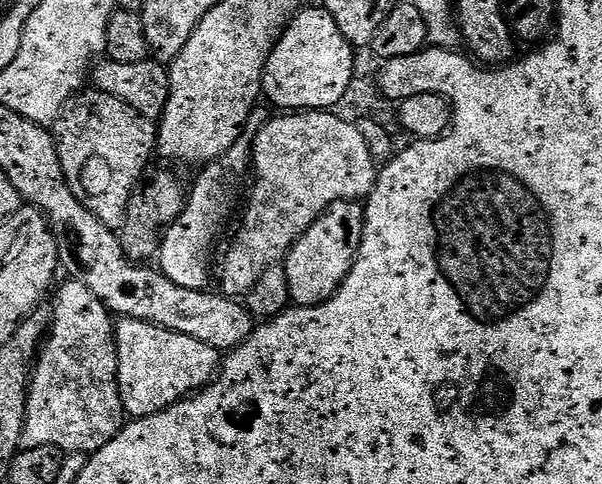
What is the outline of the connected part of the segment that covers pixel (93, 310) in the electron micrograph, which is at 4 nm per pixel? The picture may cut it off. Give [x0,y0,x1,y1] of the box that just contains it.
[21,279,117,455]

